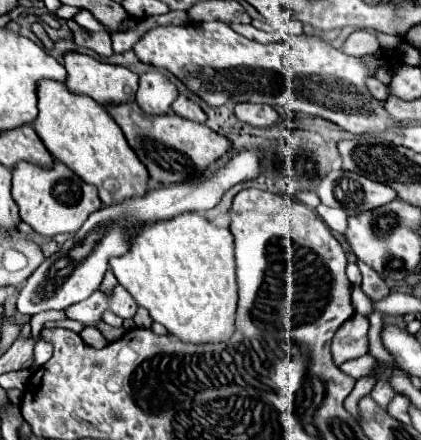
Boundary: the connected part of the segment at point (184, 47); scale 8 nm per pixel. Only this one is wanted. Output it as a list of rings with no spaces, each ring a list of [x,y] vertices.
[[[191,23],[191,25],[169,25],[169,27],[155,27],[149,29],[137,43],[135,43],[135,55],[143,63],[151,63],[157,69],[167,69],[173,73],[183,85],[199,95],[209,107],[225,105],[227,101],[233,103],[267,103],[267,105],[281,105],[291,111],[301,111],[307,115],[323,117],[333,123],[337,123],[341,129],[351,131],[355,135],[371,133],[371,131],[385,131],[399,127],[391,121],[387,111],[383,109],[383,103],[373,99],[367,91],[365,79],[369,77],[369,71],[361,63],[359,57],[345,55],[343,51],[335,49],[331,43],[323,41],[315,35],[299,35],[297,41],[281,41],[281,43],[257,43],[251,41],[237,31],[233,31],[227,23]]]

